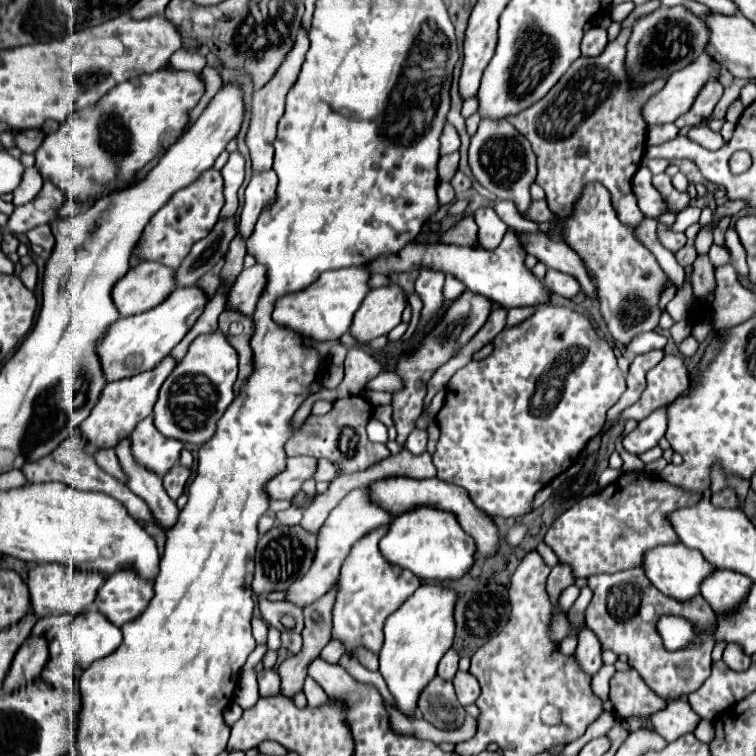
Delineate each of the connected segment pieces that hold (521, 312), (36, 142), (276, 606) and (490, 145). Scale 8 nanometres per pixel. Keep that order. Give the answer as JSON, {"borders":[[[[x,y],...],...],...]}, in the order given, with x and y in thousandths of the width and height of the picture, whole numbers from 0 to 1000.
{"borders":[[[[698,405],[698,407],[675,407],[672,410],[672,421],[669,421],[669,434],[685,431],[685,426],[693,426],[706,413],[709,413],[709,407],[704,407],[704,405]]],[[[32,172],[32,175],[21,175],[19,180],[21,180],[21,193],[37,204],[45,204],[45,196],[50,196],[58,185],[56,172]]],[[[341,788],[341,802],[344,802],[344,810],[347,810],[347,817],[352,820],[352,825],[368,831],[370,836],[376,836],[378,831],[373,828],[370,823],[370,815],[373,812],[386,812],[392,817],[392,828],[389,828],[389,836],[399,836],[402,831],[402,812],[399,812],[399,804],[392,804],[381,796],[360,796],[354,794],[352,788]]],[[[638,159],[632,167],[632,175],[624,180],[622,198],[619,198],[619,214],[627,235],[648,251],[659,265],[677,265],[683,267],[685,278],[693,280],[701,270],[701,243],[706,241],[709,228],[709,204],[701,196],[701,188],[669,159],[651,161]]]]}

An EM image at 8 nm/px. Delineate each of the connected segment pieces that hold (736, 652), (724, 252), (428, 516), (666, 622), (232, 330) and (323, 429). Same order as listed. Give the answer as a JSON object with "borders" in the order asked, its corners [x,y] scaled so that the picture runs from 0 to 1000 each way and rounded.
{"borders":[[[[960,854],[958,870],[955,870],[968,886],[987,886],[992,881],[992,868],[987,868],[979,854]]],[[[944,323],[944,325],[939,328],[937,339],[939,339],[939,347],[942,347],[944,352],[958,352],[960,347],[966,347],[966,336],[963,336],[963,328],[960,328],[960,325]]],[[[548,672],[524,683],[503,714],[505,735],[529,751],[540,751],[556,767],[585,770],[603,767],[619,757],[627,743],[627,714],[608,698],[603,683],[577,672]]],[[[876,815],[868,825],[868,833],[876,841],[881,860],[905,857],[921,841],[915,823],[910,823],[905,817],[897,817],[897,815]]],[[[294,413],[291,415],[291,429],[288,437],[302,447],[302,452],[312,460],[317,471],[317,495],[312,505],[312,516],[320,511],[320,505],[328,500],[333,492],[333,463],[331,463],[331,447],[336,439],[336,429],[331,418],[310,415],[310,413]]],[[[460,524],[450,526],[442,534],[442,542],[431,550],[410,550],[399,569],[378,587],[381,603],[415,603],[415,606],[434,606],[439,608],[452,627],[484,622],[487,616],[503,611],[505,606],[516,603],[508,587],[495,587],[484,577],[484,561],[492,553],[492,537],[479,524]]]]}

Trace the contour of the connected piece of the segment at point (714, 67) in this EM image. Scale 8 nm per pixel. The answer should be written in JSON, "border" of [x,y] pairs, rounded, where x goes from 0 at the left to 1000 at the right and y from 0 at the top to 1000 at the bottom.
{"border":[[[929,71],[915,85],[889,98],[881,114],[854,135],[849,146],[852,159],[857,164],[892,161],[915,143],[921,124],[926,124],[926,114],[931,114],[937,103],[952,103],[952,90],[955,87],[939,71]]]}

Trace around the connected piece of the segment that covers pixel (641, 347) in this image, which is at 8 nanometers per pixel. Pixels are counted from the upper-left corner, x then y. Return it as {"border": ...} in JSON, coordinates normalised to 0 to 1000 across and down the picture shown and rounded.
{"border":[[[865,437],[860,439],[852,439],[852,442],[844,442],[833,455],[831,455],[831,468],[833,471],[844,471],[844,468],[852,468],[852,466],[860,466],[860,463],[876,463],[881,455],[881,447]]]}

